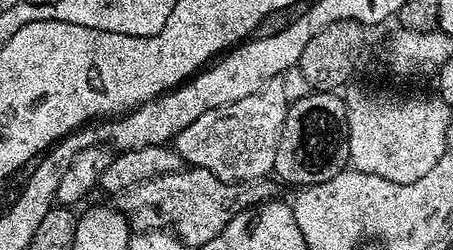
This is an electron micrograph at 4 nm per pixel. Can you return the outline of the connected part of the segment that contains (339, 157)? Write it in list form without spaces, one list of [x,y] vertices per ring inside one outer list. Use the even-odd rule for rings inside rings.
[[[305,92],[305,97],[300,97],[291,102],[286,111],[286,119],[282,119],[282,135],[278,135],[278,147],[274,151],[274,167],[272,173],[281,182],[295,187],[307,187],[326,183],[326,179],[334,179],[334,175],[343,173],[349,168],[348,160],[348,108],[344,105],[343,96],[339,92],[318,93]]]

